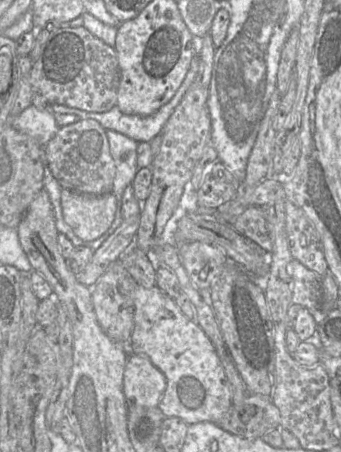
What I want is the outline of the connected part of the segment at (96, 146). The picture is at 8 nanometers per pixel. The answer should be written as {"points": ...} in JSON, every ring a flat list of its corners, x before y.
{"points":[[78,120,59,127,44,152,47,167,62,189,87,195,103,195,112,191,115,163,106,130,96,120]]}

